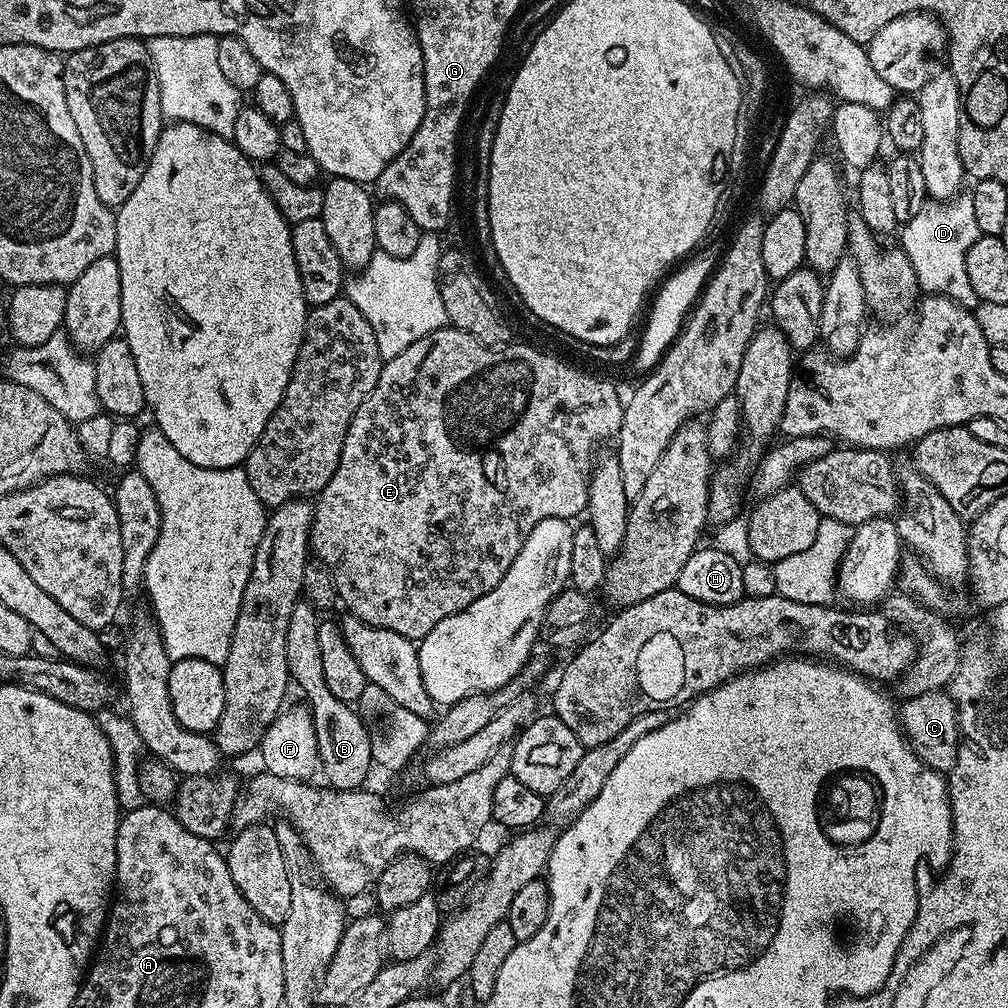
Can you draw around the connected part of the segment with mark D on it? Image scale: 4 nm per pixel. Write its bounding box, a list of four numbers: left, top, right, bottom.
[900,192,981,310]

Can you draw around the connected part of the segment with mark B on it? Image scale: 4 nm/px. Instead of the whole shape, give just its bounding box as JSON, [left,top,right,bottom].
[286,598,374,792]

